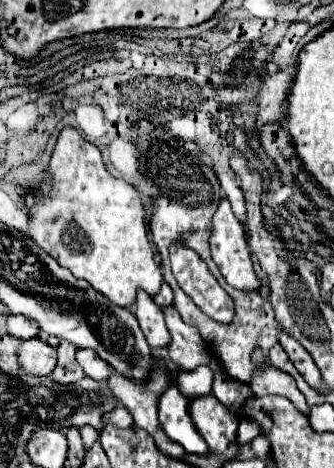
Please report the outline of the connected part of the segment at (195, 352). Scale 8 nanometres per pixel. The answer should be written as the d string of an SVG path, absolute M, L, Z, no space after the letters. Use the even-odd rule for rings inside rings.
M171 306L165 308L165 320L167 328L171 332L171 344L169 344L169 356L175 362L179 370L191 372L201 364L209 364L211 356L207 352L207 344L203 344L203 338L199 336L197 328L187 326L179 312Z

